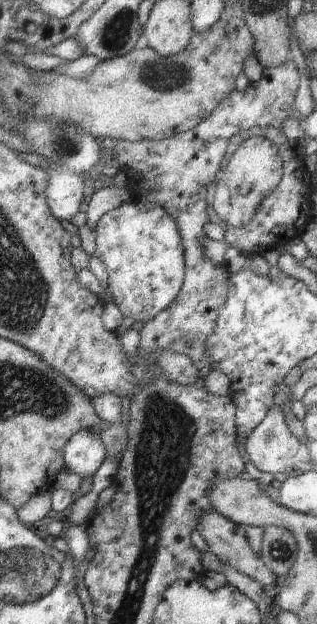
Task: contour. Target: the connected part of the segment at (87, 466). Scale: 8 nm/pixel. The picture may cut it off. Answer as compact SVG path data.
M77 431L64 447L64 465L75 475L87 477L95 472L106 458L100 433Z

